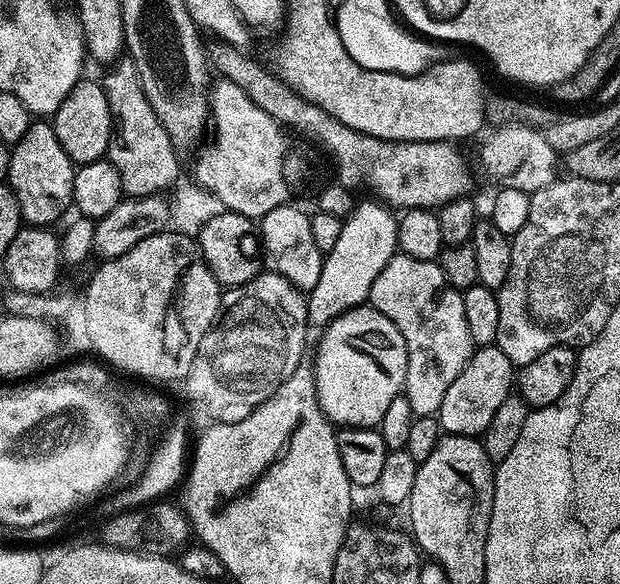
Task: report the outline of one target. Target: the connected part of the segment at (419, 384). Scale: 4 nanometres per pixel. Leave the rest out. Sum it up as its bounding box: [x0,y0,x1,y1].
[370,254,473,417]

